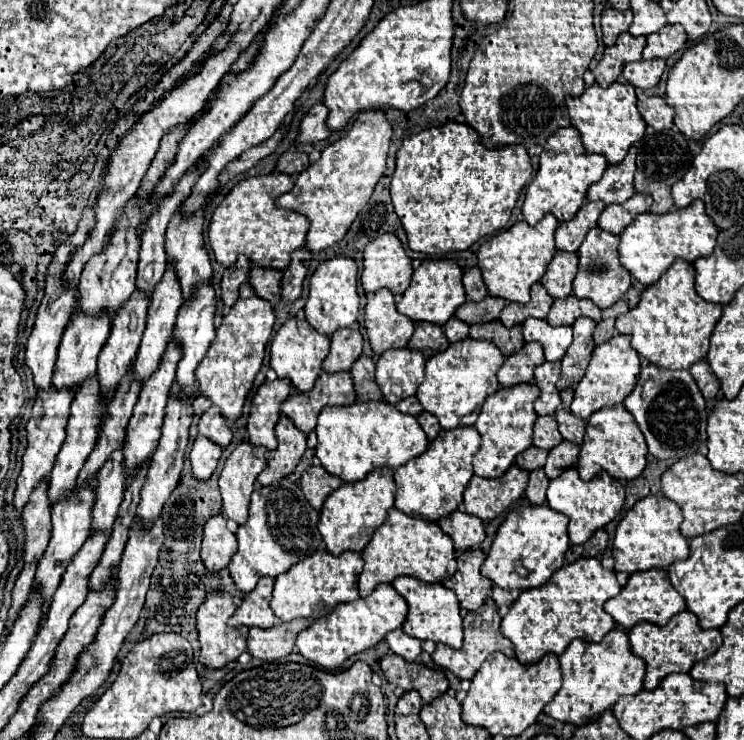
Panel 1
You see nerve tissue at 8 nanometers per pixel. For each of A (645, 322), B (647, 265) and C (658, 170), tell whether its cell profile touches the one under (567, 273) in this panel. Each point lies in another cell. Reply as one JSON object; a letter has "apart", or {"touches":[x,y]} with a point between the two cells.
{"A":"apart","B":"apart","C":"apart"}

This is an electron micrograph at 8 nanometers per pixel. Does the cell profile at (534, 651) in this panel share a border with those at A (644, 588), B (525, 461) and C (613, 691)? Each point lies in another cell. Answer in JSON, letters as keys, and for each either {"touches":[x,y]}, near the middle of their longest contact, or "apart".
{"A":{"touches":[607,611]},"B":"apart","C":{"touches":[586,640]}}

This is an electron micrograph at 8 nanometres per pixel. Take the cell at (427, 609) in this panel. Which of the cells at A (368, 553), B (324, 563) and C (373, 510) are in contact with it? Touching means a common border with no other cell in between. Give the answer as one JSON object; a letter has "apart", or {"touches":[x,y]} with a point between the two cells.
{"A":{"touches":[417,579]},"B":"apart","C":"apart"}

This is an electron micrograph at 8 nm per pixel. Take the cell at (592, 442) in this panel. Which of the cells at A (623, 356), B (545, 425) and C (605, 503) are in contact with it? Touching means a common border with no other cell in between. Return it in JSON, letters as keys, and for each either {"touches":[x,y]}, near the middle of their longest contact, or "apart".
{"A":{"touches":[604,407]},"B":"apart","C":{"touches":[595,475]}}

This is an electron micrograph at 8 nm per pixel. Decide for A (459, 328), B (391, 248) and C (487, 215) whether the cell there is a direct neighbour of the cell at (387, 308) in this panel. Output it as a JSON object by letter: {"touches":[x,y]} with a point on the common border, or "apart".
{"A":"apart","B":{"touches":[388,289]},"C":"apart"}

